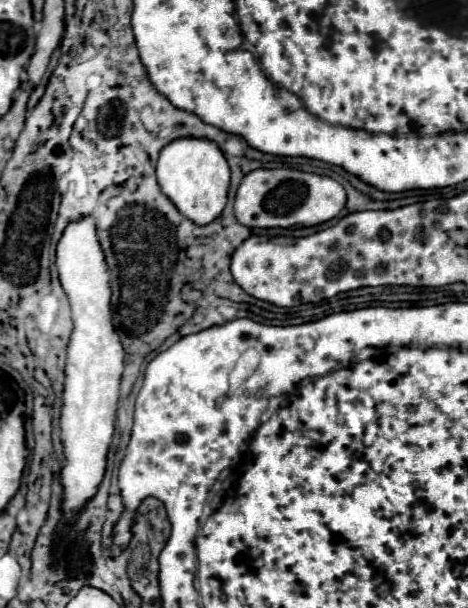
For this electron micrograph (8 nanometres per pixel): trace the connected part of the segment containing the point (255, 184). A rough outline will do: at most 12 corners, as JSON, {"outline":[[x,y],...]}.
{"outline":[[292,168],[252,170],[234,202],[248,228],[316,226],[344,188]]}

